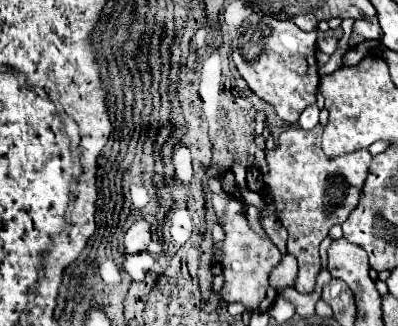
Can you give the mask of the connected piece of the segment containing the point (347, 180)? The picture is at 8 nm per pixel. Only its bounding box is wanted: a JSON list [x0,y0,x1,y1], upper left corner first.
[265,124,371,294]

